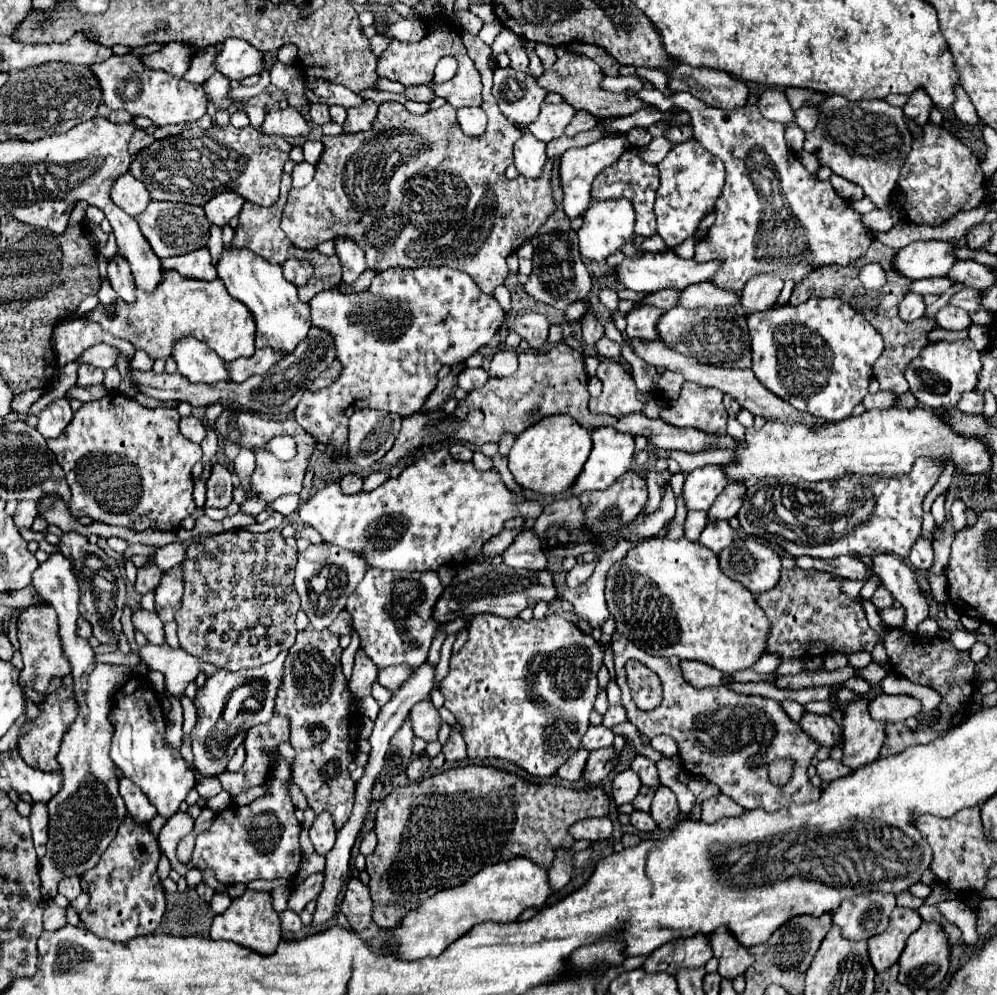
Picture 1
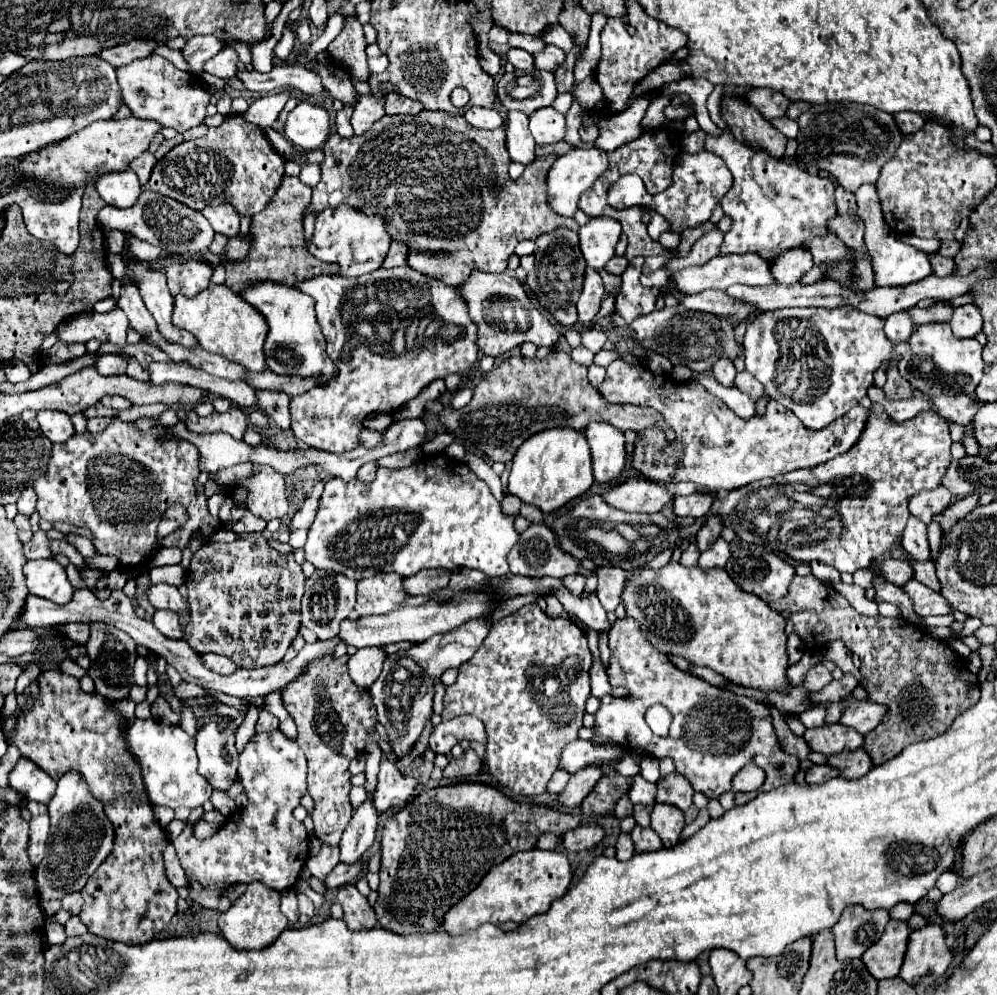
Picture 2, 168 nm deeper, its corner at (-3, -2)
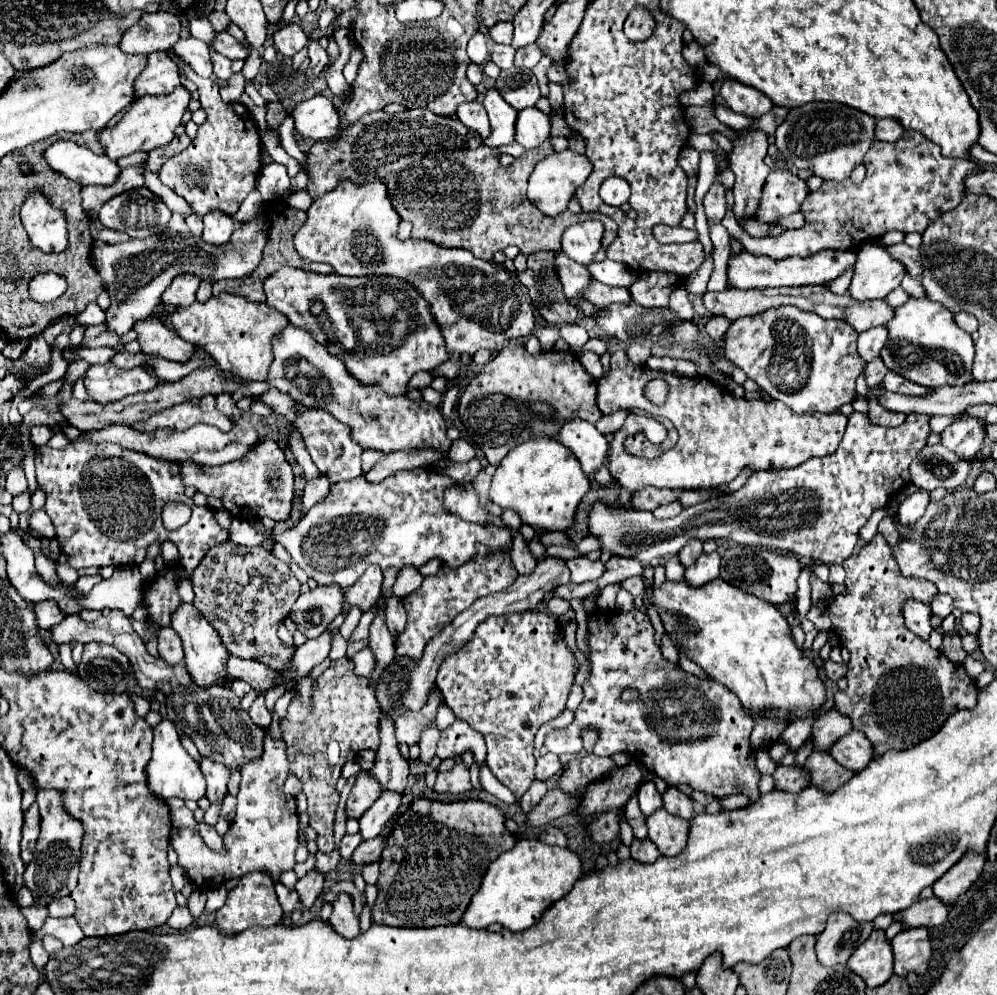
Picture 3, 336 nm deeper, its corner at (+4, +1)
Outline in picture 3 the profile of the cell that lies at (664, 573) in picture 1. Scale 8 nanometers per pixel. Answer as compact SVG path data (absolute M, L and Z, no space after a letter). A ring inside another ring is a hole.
M721 578L713 580L713 584L705 584L705 588L689 588L685 582L665 582L661 588L653 590L653 600L673 644L685 652L689 660L701 666L711 680L725 684L733 694L737 694L745 714L753 720L761 712L775 722L791 722L809 716L815 718L825 704L827 692L817 674L815 662L793 642L789 622L775 606L725 584Z

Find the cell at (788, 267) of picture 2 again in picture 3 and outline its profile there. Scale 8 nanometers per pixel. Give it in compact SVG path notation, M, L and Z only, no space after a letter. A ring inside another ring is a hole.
M903 132L903 136L897 142L873 142L869 152L863 158L867 176L861 184L855 184L851 178L845 182L823 182L819 190L809 192L805 202L801 204L801 212L805 216L805 224L795 230L783 230L779 236L766 236L755 238L747 234L734 217L732 207L728 206L722 220L723 226L735 240L743 244L749 254L765 254L775 260L783 260L789 256L807 258L827 248L837 250L849 250L853 246L859 246L863 242L879 242L885 232L889 230L901 230L901 232L923 232L925 224L929 220L935 220L947 210L953 210L963 200L963 180L967 174L981 170L979 164L973 160L949 160L941 154L941 148L937 144L929 144L929 140L923 140L919 132Z

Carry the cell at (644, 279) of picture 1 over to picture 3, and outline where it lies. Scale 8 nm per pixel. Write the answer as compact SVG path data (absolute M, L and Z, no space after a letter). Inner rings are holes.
M825 250L807 258L785 258L773 260L767 256L753 256L749 252L741 252L729 258L729 278L727 282L733 288L779 288L779 286L805 286L805 284L829 284L839 278L845 270L853 268L857 262L855 250Z

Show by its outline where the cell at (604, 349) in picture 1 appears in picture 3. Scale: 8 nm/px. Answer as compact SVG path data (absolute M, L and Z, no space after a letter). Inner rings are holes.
M573 324L573 326L561 326L561 340L567 342L567 346L573 352L577 352L579 348L583 348L583 344L589 340L589 336L587 336L585 328Z

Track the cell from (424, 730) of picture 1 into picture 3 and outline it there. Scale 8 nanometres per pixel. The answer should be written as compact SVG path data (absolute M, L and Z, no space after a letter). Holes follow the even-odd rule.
M455 720L453 726L441 732L441 740L437 746L439 758L461 758L465 752L473 752L477 766L485 764L485 740L481 740L479 732L473 732L461 720Z

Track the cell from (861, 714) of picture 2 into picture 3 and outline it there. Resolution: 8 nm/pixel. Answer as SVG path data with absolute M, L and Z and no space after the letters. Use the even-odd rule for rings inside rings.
M835 708L819 714L813 722L811 728L811 742L813 742L813 750L817 752L829 752L829 748L841 738L845 736L853 726L849 724L849 720L845 720L845 716L841 716L839 712L835 712Z

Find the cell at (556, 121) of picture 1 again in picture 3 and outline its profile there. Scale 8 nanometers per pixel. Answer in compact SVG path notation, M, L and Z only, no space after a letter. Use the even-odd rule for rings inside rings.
M525 108L519 112L515 122L515 142L525 150L541 146L549 138L551 118L537 108Z

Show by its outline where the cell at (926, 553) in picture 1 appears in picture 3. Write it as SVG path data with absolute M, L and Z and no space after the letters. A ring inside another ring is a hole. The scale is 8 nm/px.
M917 490L911 496L907 496L897 512L897 516L901 516L901 524L913 524L913 520L919 520L921 514L925 514L927 504L929 504L929 492L925 490Z

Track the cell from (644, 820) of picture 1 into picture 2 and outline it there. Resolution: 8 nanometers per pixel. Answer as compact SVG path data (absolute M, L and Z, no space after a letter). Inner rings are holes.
M636 825L632 829L632 841L636 845L636 853L656 851L656 849L662 847L662 841L660 841L660 837L656 835L656 831L652 827L640 827L640 825Z

